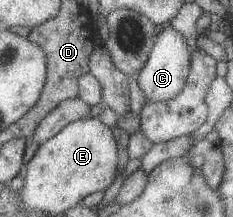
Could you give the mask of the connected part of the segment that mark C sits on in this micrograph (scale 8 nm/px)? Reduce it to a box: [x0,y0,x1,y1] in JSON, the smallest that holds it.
[136,24,191,102]

